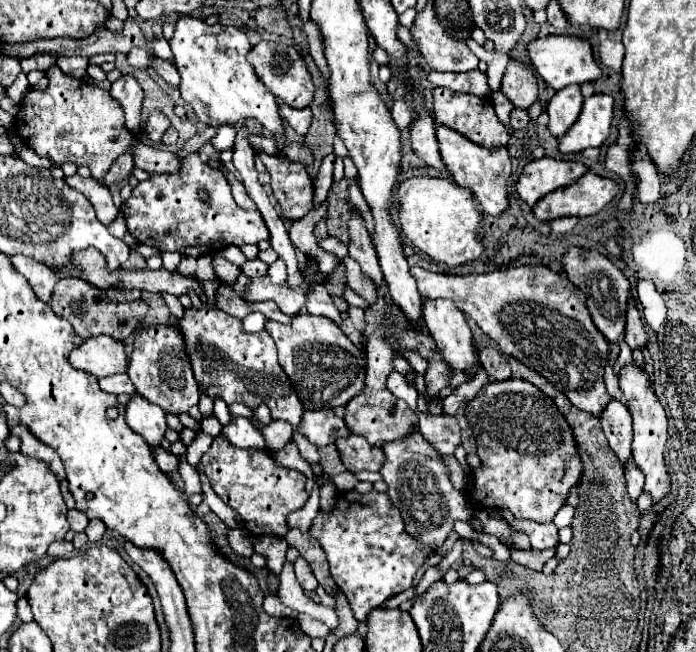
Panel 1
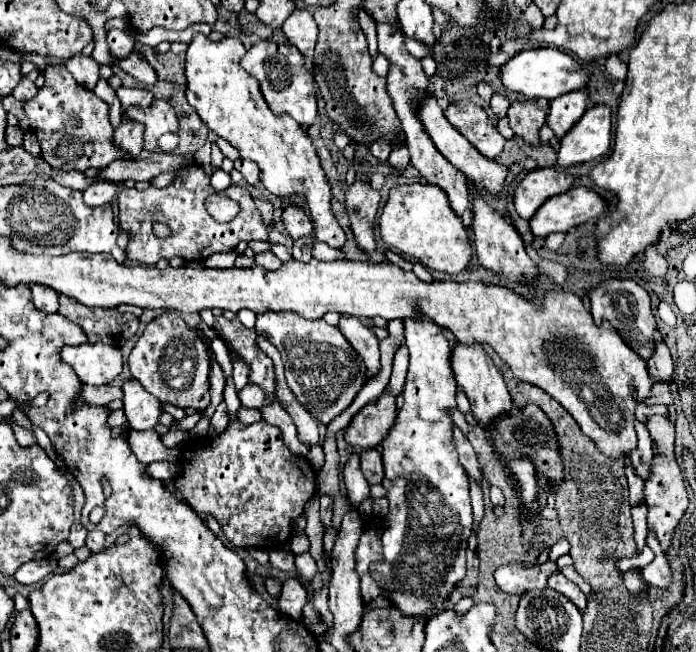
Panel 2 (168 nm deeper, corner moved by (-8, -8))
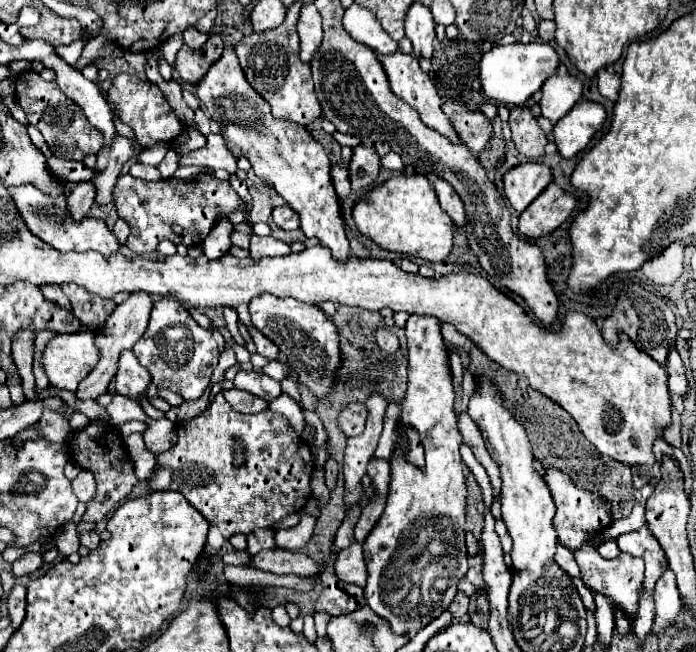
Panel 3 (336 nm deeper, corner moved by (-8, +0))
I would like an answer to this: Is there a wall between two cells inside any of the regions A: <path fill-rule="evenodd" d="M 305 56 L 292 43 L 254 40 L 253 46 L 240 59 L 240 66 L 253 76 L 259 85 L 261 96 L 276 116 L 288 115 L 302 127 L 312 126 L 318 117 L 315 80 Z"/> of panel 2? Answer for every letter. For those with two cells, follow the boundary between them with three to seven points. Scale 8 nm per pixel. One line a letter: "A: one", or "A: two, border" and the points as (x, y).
A: one

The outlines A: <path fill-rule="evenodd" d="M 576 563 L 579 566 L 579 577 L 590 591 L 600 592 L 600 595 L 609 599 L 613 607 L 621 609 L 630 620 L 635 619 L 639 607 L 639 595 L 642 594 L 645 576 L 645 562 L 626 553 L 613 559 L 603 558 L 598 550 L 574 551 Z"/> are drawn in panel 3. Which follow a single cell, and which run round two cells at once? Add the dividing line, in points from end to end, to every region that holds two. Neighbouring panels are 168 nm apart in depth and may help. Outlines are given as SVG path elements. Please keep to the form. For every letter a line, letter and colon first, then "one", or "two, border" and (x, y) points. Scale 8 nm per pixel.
A: one

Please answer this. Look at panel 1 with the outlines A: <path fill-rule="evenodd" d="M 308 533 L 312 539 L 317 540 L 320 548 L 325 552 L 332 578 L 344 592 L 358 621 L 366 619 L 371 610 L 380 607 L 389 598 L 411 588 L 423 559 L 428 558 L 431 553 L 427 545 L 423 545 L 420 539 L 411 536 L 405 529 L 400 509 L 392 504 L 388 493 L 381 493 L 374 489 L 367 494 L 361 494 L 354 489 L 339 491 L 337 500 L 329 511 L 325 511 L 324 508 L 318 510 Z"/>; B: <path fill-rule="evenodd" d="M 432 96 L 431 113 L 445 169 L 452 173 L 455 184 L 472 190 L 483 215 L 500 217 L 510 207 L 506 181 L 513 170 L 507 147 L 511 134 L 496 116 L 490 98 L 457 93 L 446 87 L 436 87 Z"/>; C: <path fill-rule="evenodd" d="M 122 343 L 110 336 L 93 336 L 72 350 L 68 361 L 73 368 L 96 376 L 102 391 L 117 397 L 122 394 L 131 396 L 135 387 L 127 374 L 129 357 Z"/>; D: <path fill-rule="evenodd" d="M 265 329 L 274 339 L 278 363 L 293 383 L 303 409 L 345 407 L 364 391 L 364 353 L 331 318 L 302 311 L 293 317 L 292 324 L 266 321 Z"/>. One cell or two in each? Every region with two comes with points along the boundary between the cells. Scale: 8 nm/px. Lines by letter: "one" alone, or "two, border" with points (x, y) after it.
A: one
B: two, border (435, 125), (437, 123), (446, 125), (484, 147), (506, 145)
C: two, border (126, 373), (116, 373), (99, 379)
D: one

